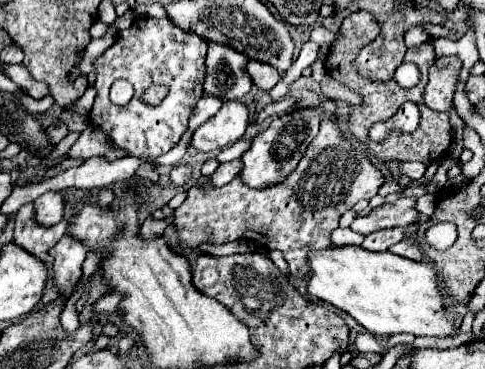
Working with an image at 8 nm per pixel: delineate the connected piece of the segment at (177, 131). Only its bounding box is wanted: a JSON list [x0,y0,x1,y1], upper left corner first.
[89,18,207,158]

